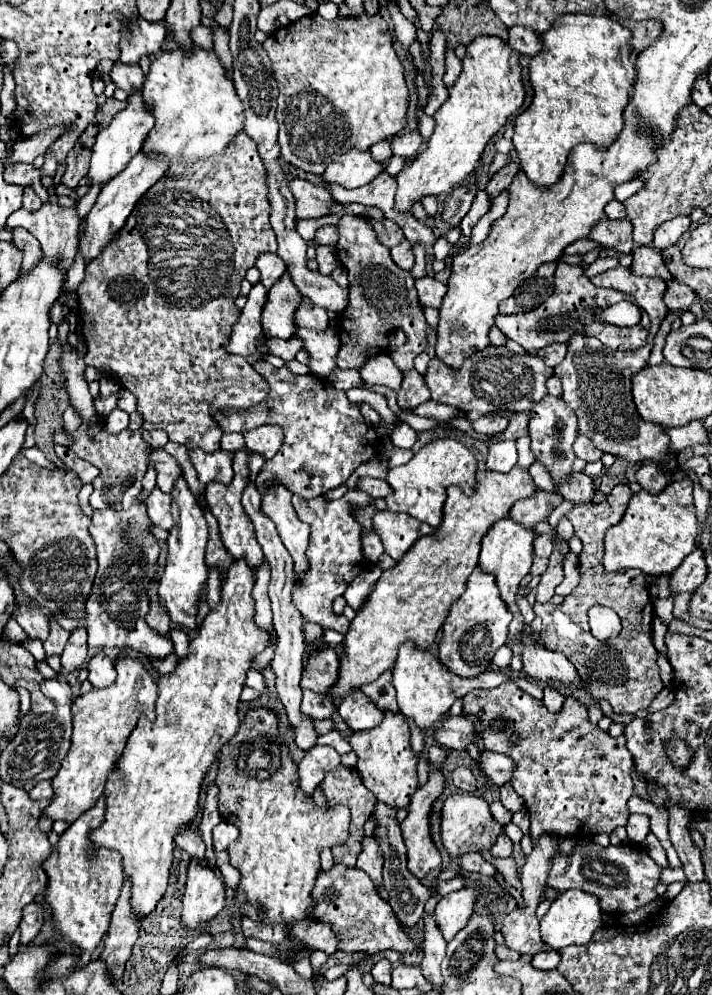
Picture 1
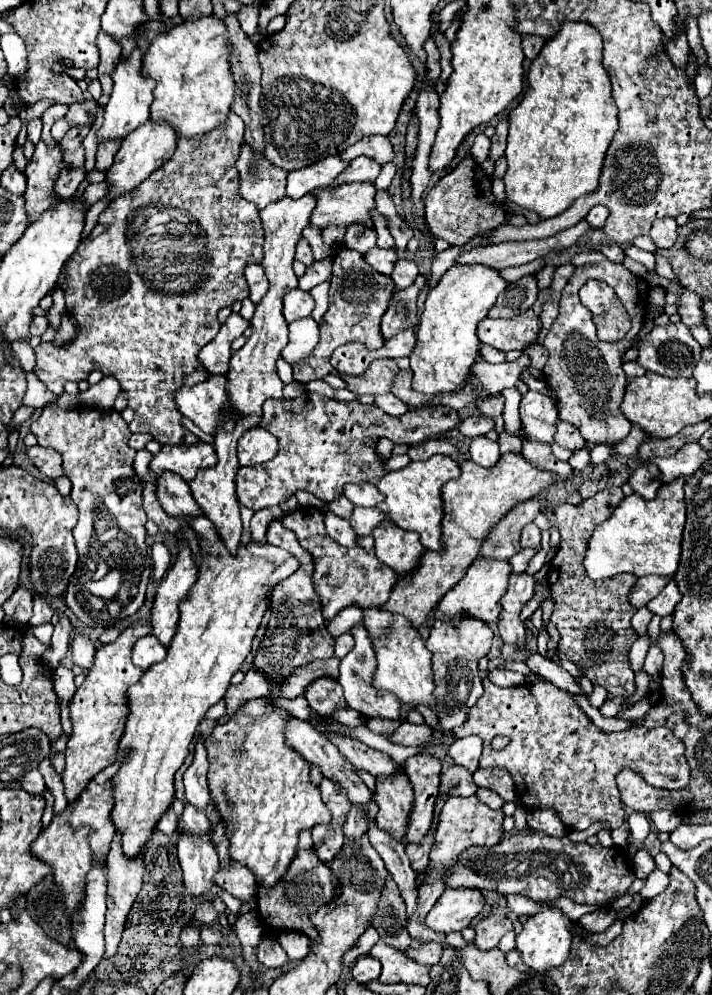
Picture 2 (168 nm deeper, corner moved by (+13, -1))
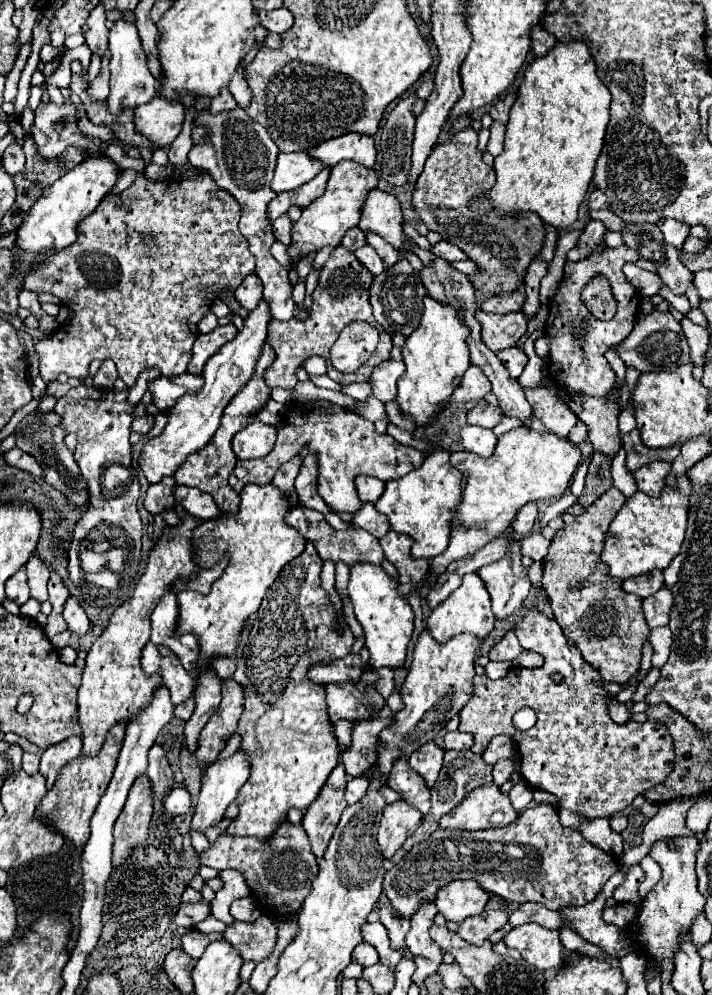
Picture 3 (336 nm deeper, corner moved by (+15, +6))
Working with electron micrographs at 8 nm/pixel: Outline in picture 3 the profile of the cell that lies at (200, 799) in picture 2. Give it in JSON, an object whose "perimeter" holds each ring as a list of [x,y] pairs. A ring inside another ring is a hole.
{"perimeter":[[[208,671],[208,675],[200,675],[198,685],[196,685],[196,711],[194,715],[186,721],[186,749],[190,755],[196,753],[198,749],[198,739],[200,739],[200,731],[204,729],[206,721],[210,719],[210,715],[214,713],[214,709],[220,705],[220,685],[222,681],[218,679],[218,675],[214,671]]]}

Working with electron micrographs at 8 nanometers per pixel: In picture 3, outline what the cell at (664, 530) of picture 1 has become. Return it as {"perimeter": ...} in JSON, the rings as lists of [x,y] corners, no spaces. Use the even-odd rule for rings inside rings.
{"perimeter":[[[686,475],[676,477],[674,487],[664,487],[660,497],[648,497],[636,491],[626,499],[624,507],[616,513],[606,531],[604,549],[600,561],[608,565],[608,575],[628,579],[652,569],[666,569],[668,563],[680,553],[688,519],[688,493],[690,481]]]}

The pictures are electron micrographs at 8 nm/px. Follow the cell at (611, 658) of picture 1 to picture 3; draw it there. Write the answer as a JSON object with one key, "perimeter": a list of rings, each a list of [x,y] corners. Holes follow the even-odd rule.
{"perimeter":[[[612,487],[582,515],[562,513],[564,527],[556,531],[548,555],[544,557],[542,585],[548,591],[554,619],[560,623],[564,637],[580,649],[586,663],[600,671],[602,681],[626,683],[640,667],[640,647],[648,639],[648,625],[642,613],[642,599],[622,589],[622,579],[610,577],[606,567],[600,565],[600,551],[604,531],[612,523],[616,511],[624,505],[626,497]]]}

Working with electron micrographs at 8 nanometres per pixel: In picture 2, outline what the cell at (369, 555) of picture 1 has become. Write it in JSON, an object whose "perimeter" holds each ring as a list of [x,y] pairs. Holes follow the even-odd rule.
{"perimeter":[[[324,506],[322,508],[324,512],[324,526],[326,526],[326,532],[342,546],[356,546],[356,532],[350,528],[350,524],[342,518],[338,518],[336,514],[330,514],[330,508]]]}

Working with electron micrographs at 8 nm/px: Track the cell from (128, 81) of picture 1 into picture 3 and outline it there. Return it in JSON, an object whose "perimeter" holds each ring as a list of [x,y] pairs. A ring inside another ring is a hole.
{"perimeter":[[[98,5],[90,17],[88,17],[88,35],[86,35],[86,43],[90,47],[92,53],[104,57],[108,53],[108,29],[104,25],[106,21],[106,13],[104,7]]]}

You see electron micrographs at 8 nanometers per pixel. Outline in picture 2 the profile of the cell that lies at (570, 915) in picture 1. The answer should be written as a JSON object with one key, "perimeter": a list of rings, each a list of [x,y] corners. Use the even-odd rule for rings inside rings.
{"perimeter":[[[550,908],[550,910],[542,910],[534,916],[528,918],[528,922],[524,924],[522,932],[516,936],[516,948],[522,954],[522,962],[526,966],[530,966],[536,972],[548,972],[554,966],[560,966],[562,962],[566,962],[568,952],[570,952],[570,944],[572,944],[572,930],[570,930],[570,918],[564,916],[562,910],[558,908]]]}

